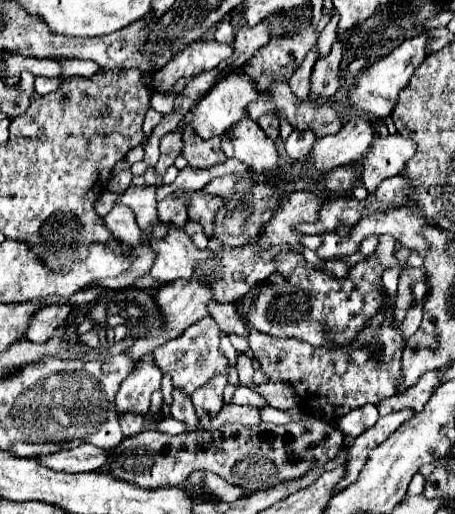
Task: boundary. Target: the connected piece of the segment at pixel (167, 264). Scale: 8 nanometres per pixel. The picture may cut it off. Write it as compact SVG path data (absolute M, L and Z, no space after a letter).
M172 223L166 237L162 237L162 241L150 241L150 247L156 253L156 261L150 275L162 285L174 283L178 279L190 279L196 261L214 255L208 249L200 251L190 241L190 237L186 237L184 229Z

